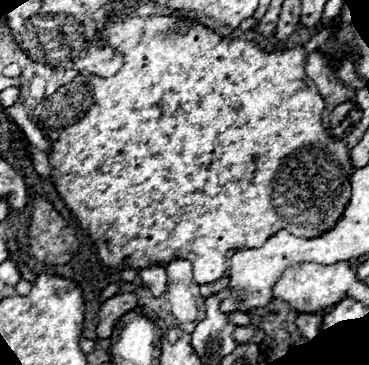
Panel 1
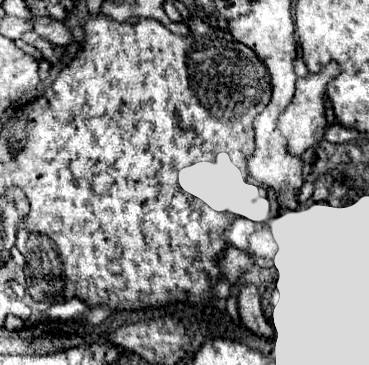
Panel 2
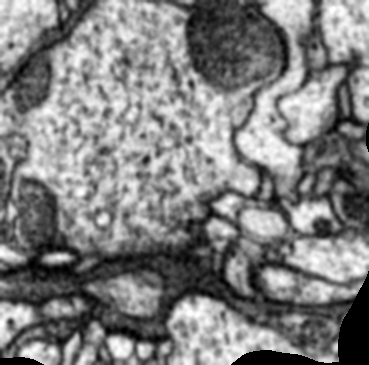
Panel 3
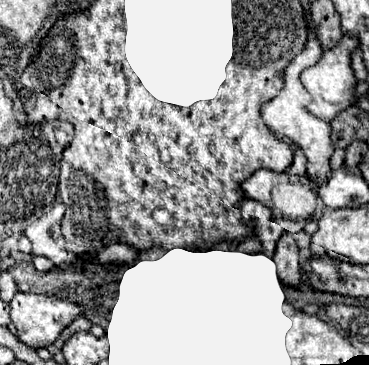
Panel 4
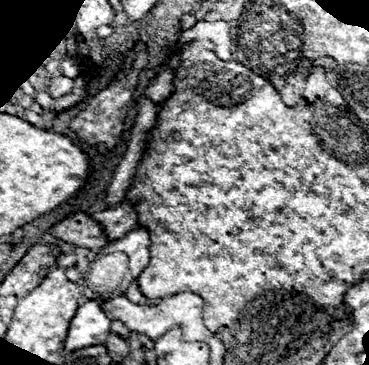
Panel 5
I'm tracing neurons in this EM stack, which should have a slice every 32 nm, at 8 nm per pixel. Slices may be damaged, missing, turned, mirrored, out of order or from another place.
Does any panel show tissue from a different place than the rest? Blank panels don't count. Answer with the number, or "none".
none

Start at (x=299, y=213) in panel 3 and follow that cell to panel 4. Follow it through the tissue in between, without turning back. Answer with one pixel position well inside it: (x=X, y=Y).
(x=345, y=189)

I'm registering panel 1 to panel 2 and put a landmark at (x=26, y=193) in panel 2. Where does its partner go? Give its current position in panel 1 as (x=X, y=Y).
(x=125, y=64)

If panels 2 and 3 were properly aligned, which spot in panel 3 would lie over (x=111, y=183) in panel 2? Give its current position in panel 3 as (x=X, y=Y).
(x=119, y=137)

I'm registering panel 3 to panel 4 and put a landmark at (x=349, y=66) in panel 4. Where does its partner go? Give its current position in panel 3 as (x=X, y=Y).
(x=332, y=96)

